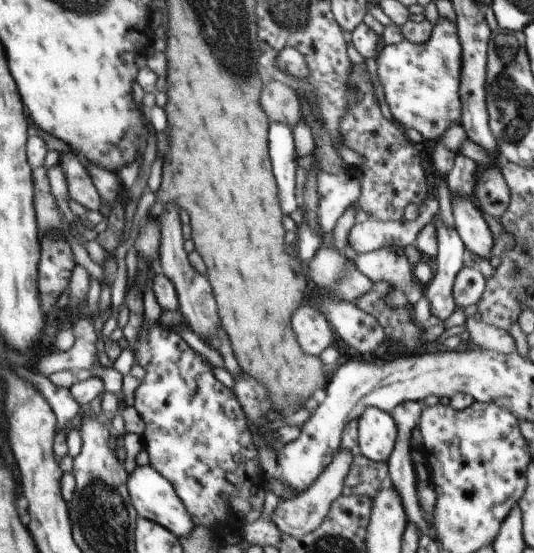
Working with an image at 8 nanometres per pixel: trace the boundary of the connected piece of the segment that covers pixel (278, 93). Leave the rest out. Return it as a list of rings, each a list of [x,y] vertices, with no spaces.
[[[277,81],[264,84],[259,95],[270,123],[285,123],[294,128],[301,119],[300,101],[296,93]]]

